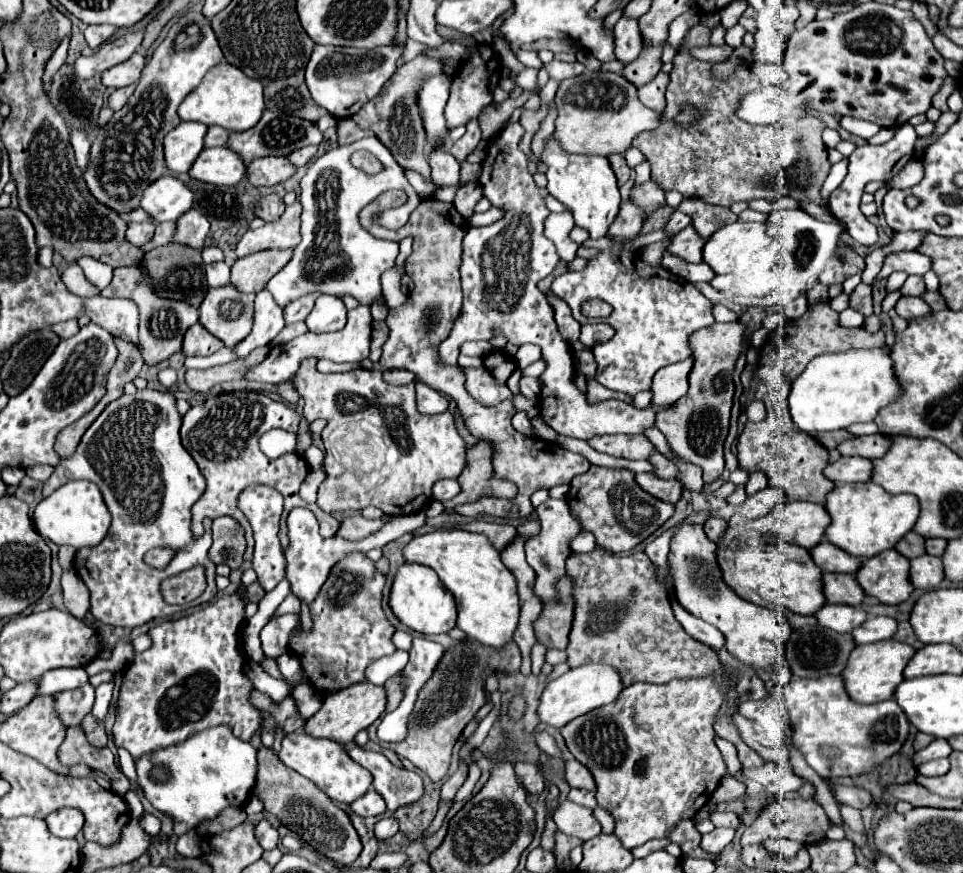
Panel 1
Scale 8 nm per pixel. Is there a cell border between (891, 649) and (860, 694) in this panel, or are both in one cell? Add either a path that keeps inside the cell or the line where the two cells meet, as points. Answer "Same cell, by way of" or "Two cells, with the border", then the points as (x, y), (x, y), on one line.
Same cell, by way of (876, 674)

